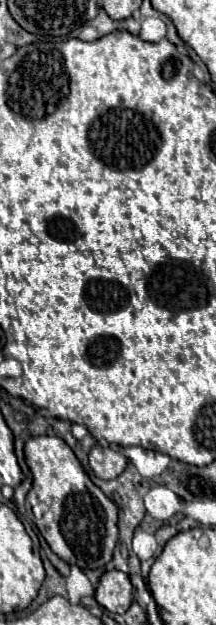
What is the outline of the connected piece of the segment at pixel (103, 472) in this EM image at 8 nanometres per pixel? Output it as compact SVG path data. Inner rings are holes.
M95 445L89 451L89 467L99 479L115 479L127 467L127 459L111 447Z

